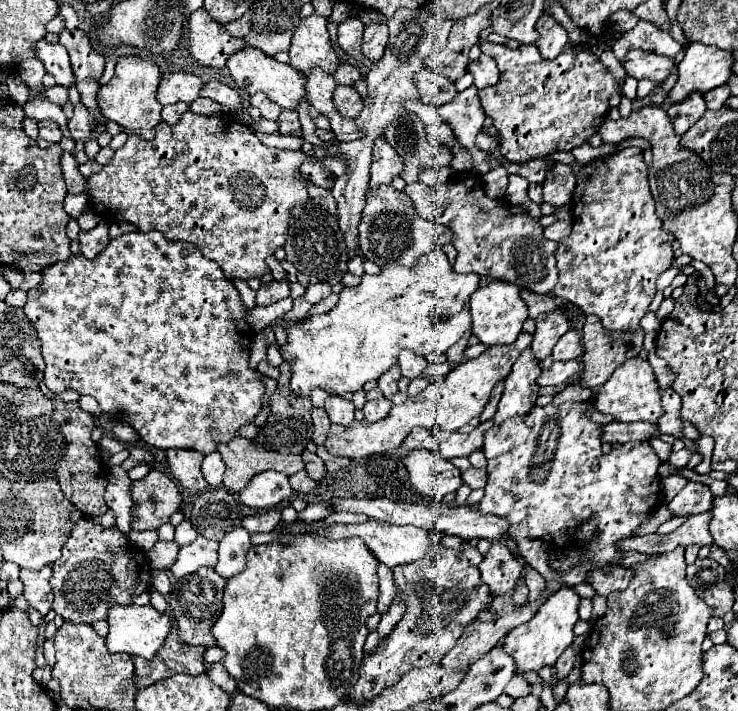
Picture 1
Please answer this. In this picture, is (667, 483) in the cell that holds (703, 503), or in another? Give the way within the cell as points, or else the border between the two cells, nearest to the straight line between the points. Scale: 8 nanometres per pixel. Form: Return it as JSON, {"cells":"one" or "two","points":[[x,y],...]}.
{"cells":"two","points":[[667,505],[676,497],[676,494],[678,494],[678,492],[680,492],[680,490],[682,490],[682,488],[689,482]]}

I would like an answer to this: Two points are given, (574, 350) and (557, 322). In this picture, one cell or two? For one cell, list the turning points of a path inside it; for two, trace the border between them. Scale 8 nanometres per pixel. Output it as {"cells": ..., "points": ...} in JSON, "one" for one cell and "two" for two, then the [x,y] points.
{"cells":"two","points":[[552,355],[553,348],[558,340],[573,325]]}

